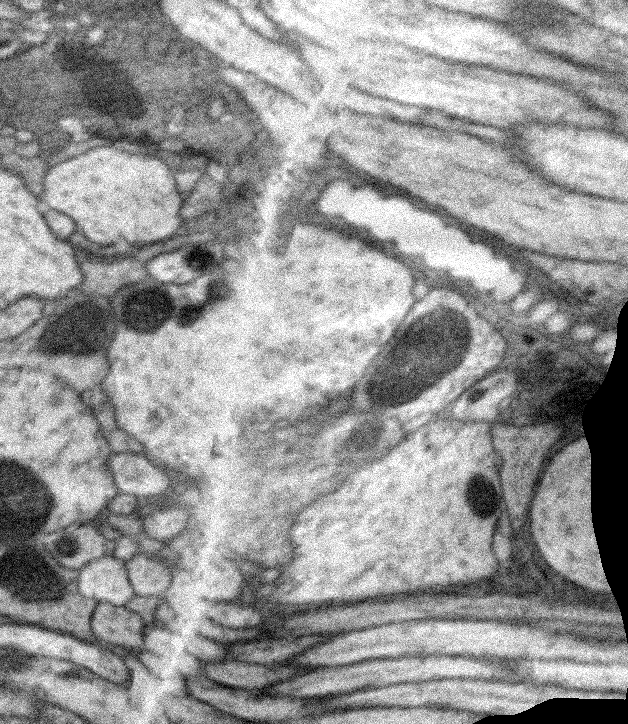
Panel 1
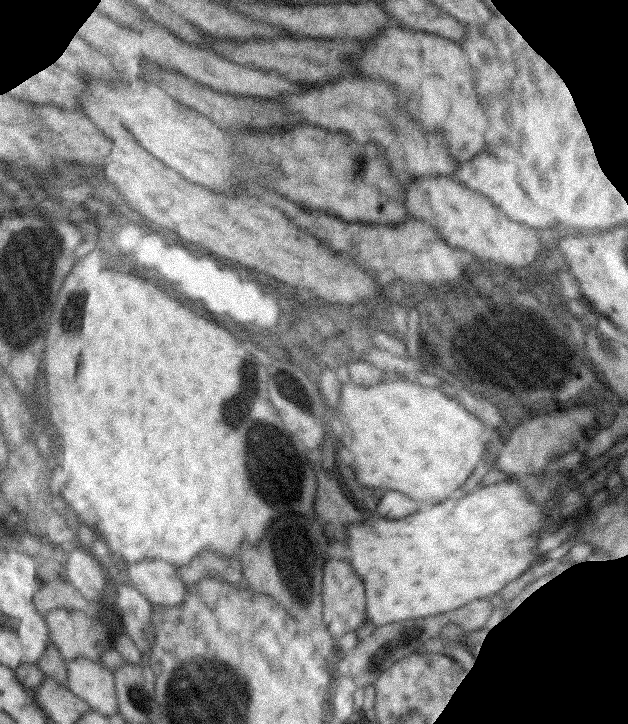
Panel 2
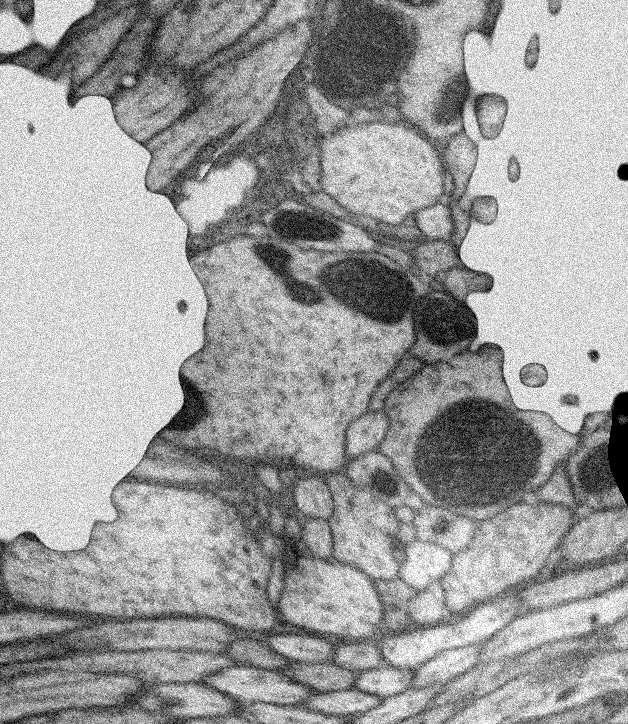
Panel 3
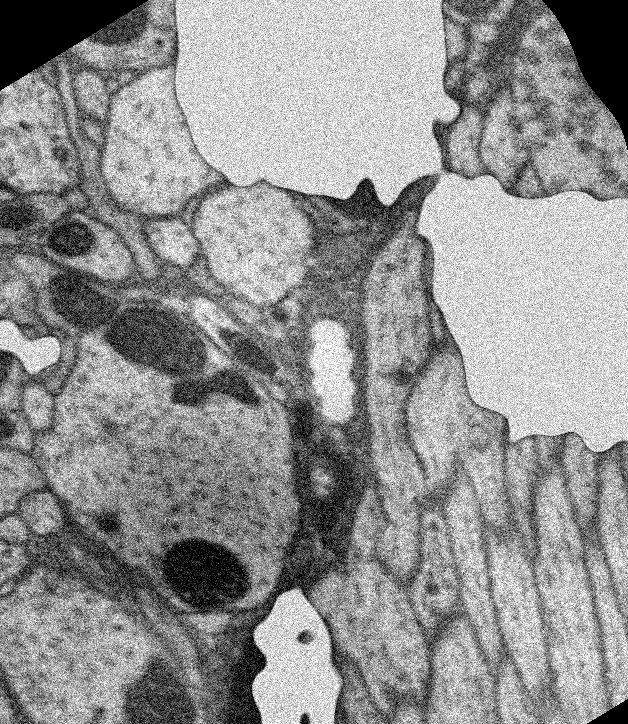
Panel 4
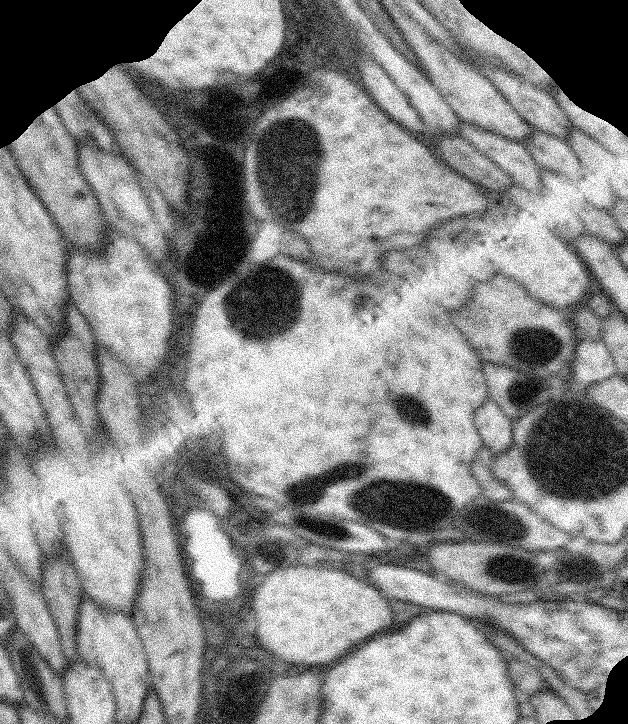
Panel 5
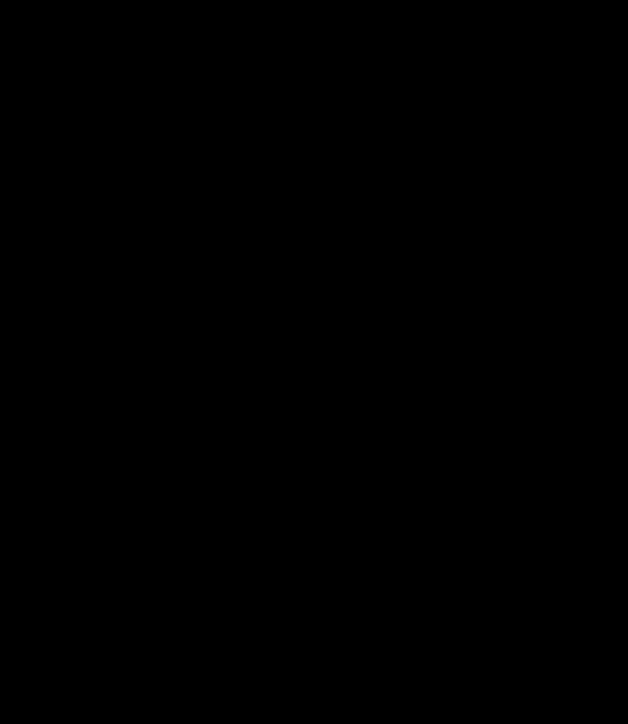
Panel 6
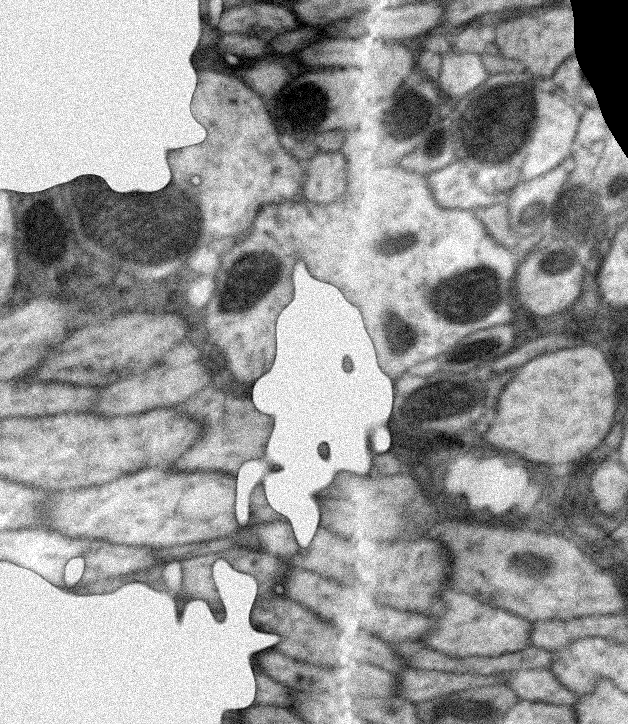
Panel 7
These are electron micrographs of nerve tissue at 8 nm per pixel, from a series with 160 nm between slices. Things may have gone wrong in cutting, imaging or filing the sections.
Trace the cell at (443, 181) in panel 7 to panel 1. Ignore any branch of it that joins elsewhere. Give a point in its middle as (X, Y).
(133, 474)

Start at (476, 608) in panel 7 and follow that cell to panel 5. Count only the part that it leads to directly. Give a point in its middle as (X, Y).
(113, 642)

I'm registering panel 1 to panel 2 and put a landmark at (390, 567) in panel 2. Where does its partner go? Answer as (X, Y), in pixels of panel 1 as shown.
(2, 263)

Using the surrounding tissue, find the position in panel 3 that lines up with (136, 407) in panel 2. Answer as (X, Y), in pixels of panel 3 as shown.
(240, 359)

